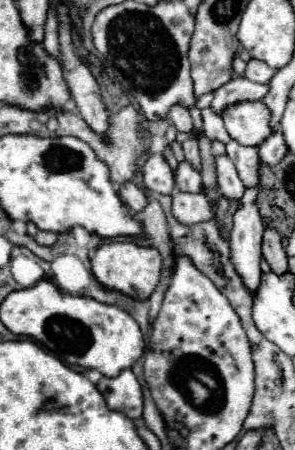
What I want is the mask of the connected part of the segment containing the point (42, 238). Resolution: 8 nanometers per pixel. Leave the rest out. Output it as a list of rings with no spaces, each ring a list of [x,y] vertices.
[[[28,223],[28,235],[38,243],[38,245],[54,245],[56,243],[56,233],[50,231],[40,231],[34,223]]]

